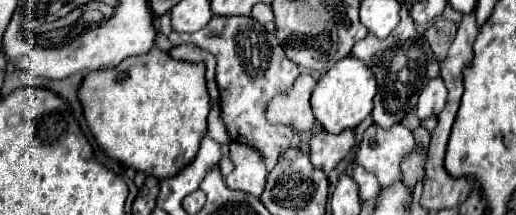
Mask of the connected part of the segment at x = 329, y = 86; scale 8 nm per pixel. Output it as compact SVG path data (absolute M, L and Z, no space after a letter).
M348 57L338 63L334 63L332 69L324 73L324 77L318 81L318 85L312 91L312 111L318 123L328 133L342 133L344 129L356 129L358 123L362 123L374 109L372 99L376 95L376 79L370 67L362 63L360 59Z

